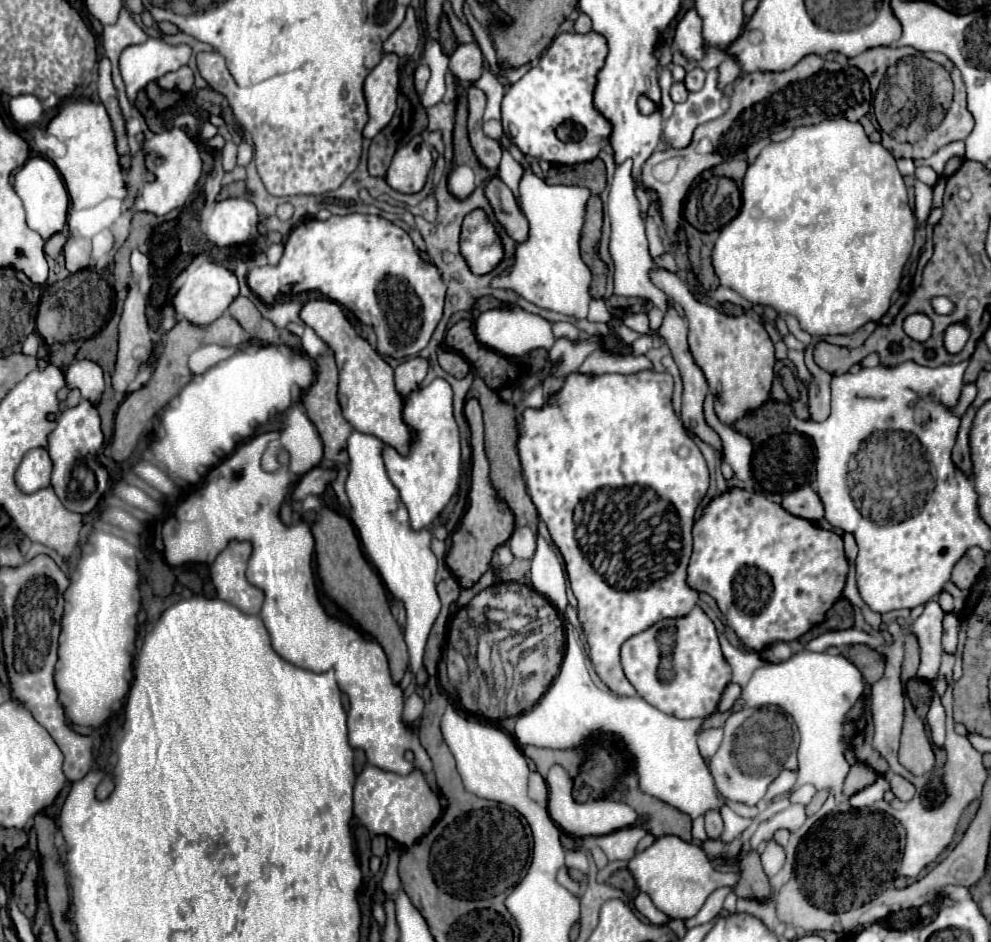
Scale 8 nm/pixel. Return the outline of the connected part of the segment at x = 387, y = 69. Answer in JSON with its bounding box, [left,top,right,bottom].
[363,54,399,138]

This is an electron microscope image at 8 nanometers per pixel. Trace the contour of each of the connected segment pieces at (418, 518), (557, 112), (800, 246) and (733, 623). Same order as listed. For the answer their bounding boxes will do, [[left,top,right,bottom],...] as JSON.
[[383,378,461,530],[503,34,611,164],[713,118,915,336],[687,488,849,652]]

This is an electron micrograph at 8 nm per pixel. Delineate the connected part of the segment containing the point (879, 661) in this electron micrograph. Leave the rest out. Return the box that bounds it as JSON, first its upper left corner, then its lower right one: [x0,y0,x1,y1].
[843,644,885,684]

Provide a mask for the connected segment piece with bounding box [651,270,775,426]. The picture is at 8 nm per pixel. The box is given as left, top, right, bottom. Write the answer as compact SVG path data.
M653 270L651 280L669 298L673 298L675 304L685 308L685 318L689 322L689 348L715 396L717 418L731 426L735 420L761 408L761 404L771 398L771 384L775 378L775 348L763 324L749 314L729 316L717 308L697 302L685 280L673 272Z

